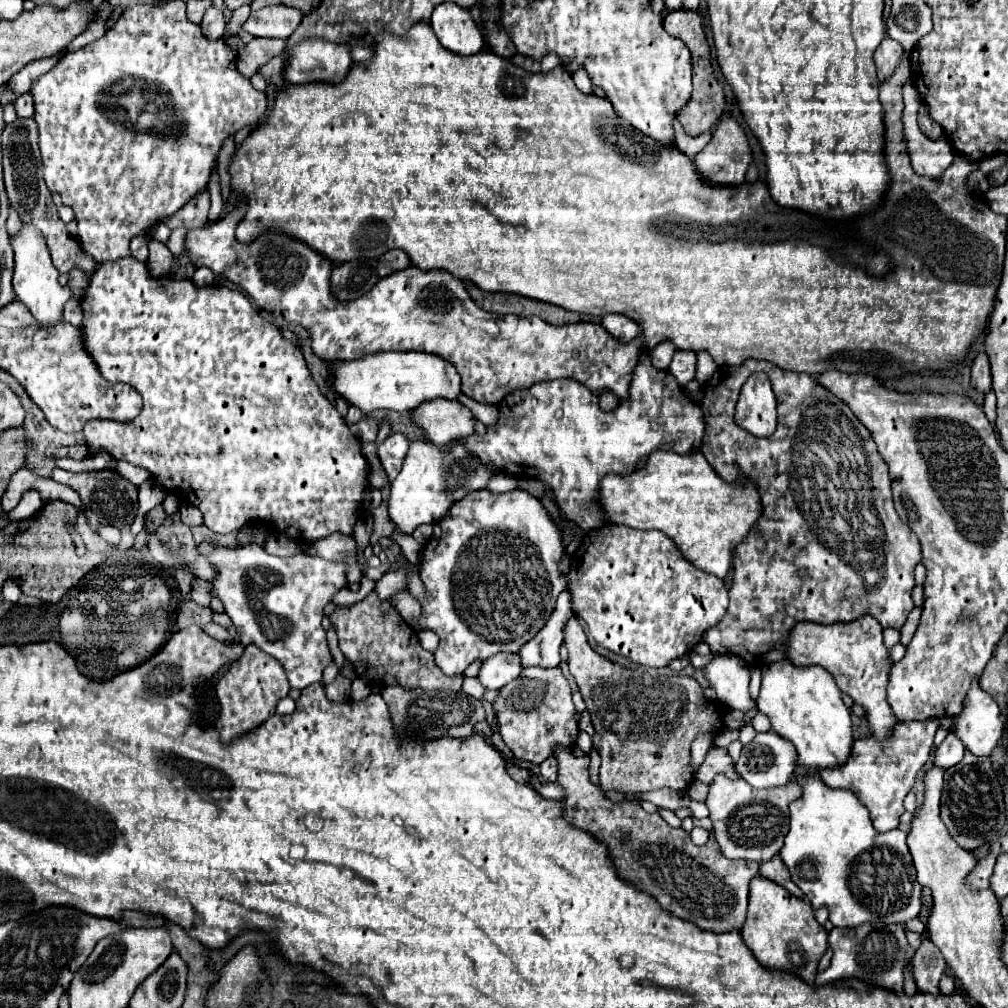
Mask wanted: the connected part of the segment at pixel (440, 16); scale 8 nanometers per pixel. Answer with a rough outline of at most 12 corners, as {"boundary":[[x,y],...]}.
{"boundary":[[441,2],[431,26],[441,46],[471,56],[483,36],[469,10]]}

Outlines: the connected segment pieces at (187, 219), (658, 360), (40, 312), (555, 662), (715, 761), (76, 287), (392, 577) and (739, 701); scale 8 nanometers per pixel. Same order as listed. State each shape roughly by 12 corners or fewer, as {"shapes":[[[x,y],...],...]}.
{"shapes":[[[209,190],[197,192],[162,221],[173,228],[207,226]],[[661,342],[651,350],[655,368],[667,370],[675,354],[673,344]],[[11,234],[13,288],[41,324],[63,320],[59,284],[45,236]],[[563,590],[545,628],[519,650],[521,666],[557,668],[563,624],[573,616]],[[711,746],[695,778],[711,784],[717,774],[737,778],[727,748]],[[71,268],[69,288],[75,298],[87,288],[87,278],[81,268]],[[403,570],[389,572],[375,584],[379,600],[405,588]],[[717,656],[703,674],[717,698],[741,712],[749,696],[749,668]]]}

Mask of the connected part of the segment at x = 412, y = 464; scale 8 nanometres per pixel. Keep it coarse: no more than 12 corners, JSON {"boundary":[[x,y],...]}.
{"boundary":[[463,444],[409,446],[387,512],[399,532],[435,524],[497,472]]}

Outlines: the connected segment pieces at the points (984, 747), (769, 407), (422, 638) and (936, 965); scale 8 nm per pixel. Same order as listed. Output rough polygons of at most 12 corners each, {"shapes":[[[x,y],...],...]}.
{"shapes":[[[974,679],[953,732],[989,756],[1003,736],[999,704]],[[765,372],[741,388],[735,422],[753,436],[771,436],[775,394]],[[430,630],[417,633],[422,647],[432,653],[439,637]],[[933,942],[913,956],[913,976],[921,992],[939,994],[947,964]]]}

